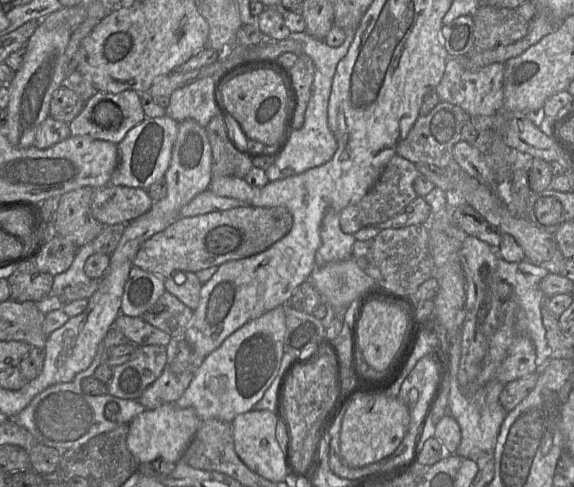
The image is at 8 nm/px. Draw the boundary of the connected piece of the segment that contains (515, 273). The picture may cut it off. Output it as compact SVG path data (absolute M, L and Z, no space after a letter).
M502 258L497 260L497 273L514 290L514 300L518 304L518 314L515 322L515 334L526 334L535 346L536 365L542 368L551 358L551 349L546 338L546 331L542 321L541 308L545 295L540 289L541 280L549 273L545 268L537 266L527 259L520 262L507 262Z

